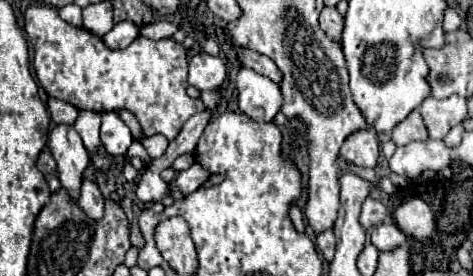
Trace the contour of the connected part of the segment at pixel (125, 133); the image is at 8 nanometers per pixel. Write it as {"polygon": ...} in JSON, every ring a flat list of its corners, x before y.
{"polygon":[[103,112,101,118,103,118,101,144,103,144,105,152,111,156,125,156,127,148,133,142,131,130,115,112]]}

